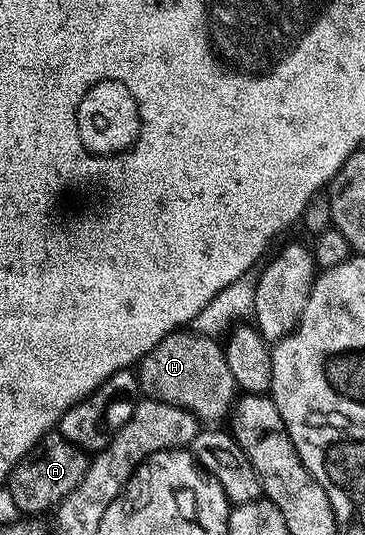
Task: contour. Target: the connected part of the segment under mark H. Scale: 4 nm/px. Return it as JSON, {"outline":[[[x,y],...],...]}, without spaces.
{"outline":[[[176,330],[164,337],[139,362],[136,374],[141,392],[149,400],[182,407],[204,423],[225,420],[238,397],[223,346],[215,338],[195,331]]]}

